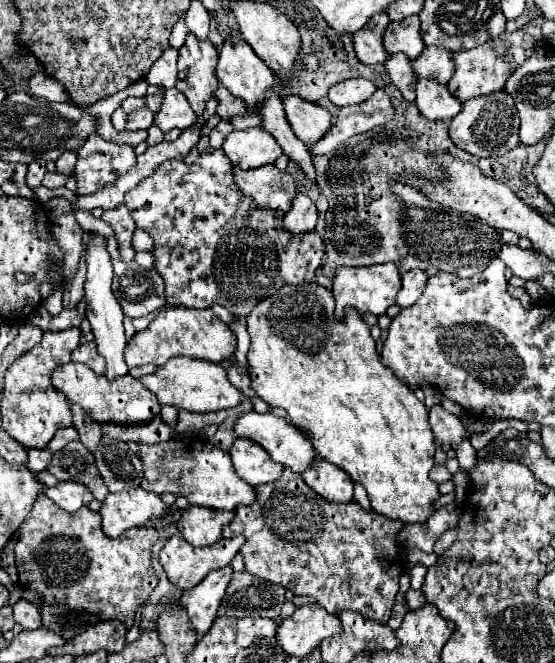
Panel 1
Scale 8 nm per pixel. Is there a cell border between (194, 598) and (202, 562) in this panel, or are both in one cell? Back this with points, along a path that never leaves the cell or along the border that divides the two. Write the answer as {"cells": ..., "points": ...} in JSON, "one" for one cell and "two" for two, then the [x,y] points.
{"cells":"two","points":[[183,591],[189,590],[190,588],[197,586],[210,572],[222,570],[222,568],[226,568],[226,566],[230,565]]}

